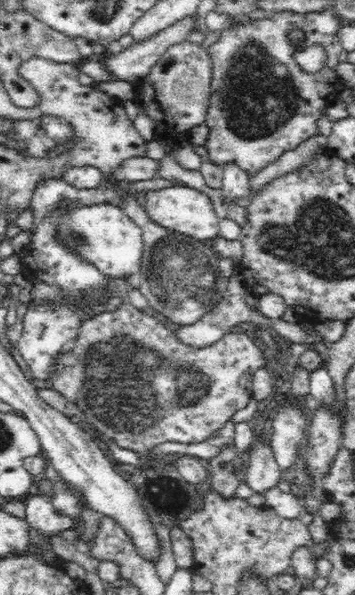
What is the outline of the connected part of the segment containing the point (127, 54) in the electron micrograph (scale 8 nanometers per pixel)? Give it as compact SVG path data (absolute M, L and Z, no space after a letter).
M187 17L170 28L162 30L160 34L140 41L140 44L133 44L129 48L125 48L120 54L106 60L107 70L117 80L134 81L142 75L148 74L171 45L184 41L184 38L192 31L192 26L193 20Z

